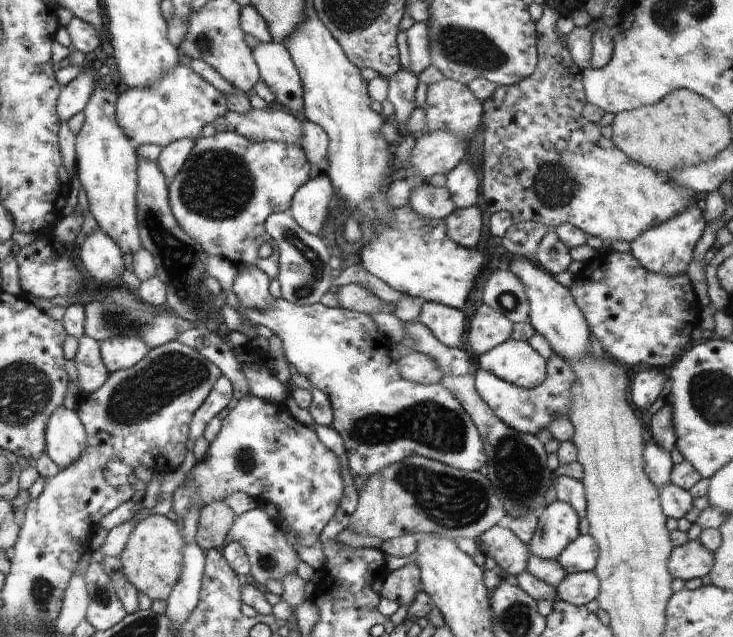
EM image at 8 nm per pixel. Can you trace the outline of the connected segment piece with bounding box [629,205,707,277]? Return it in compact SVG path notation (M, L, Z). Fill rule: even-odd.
M693 205L681 212L677 217L671 218L657 227L649 228L646 232L637 236L629 245L631 253L638 259L638 262L650 272L658 273L667 277L686 274L688 265L694 260L692 252L698 242L704 227L705 221L702 205Z

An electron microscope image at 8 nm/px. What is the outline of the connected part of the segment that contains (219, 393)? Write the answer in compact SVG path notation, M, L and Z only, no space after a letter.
M220 375L214 383L210 394L204 404L198 408L189 424L189 442L188 450L192 450L194 441L203 436L204 429L210 420L220 414L228 406L228 402L232 400L232 383L225 375Z

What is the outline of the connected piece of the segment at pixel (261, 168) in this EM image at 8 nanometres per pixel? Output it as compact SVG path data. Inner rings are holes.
M215 132L213 136L196 138L182 170L169 182L170 206L184 232L196 239L209 255L222 256L237 266L256 265L271 280L279 271L278 251L274 248L267 258L258 255L262 244L272 243L264 228L265 218L273 212L290 210L295 192L310 178L310 169L309 159L298 143L256 142L237 132Z

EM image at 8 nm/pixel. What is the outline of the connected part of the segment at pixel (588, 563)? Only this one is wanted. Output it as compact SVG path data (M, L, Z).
M578 535L557 556L557 561L567 570L567 574L593 571L597 563L599 548L592 535Z

